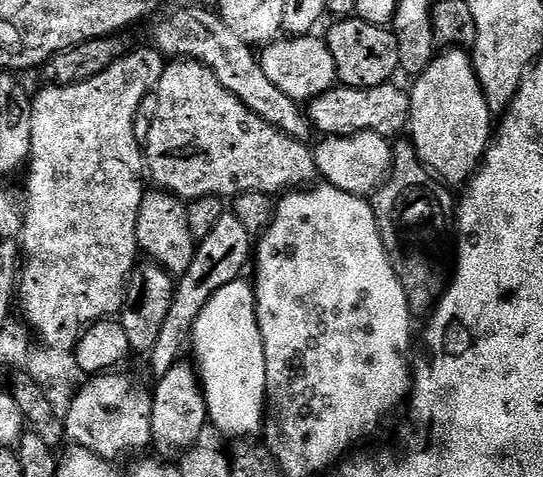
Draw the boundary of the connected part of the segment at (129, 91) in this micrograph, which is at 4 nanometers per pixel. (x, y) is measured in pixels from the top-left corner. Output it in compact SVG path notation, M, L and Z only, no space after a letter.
M147 46L141 52L132 52L129 56L124 56L121 60L113 59L109 63L108 67L104 68L99 72L94 78L90 78L86 82L78 82L77 84L71 84L65 88L57 88L55 86L44 86L44 89L36 96L36 101L33 102L32 107L30 107L30 113L32 115L32 121L30 122L31 133L32 133L32 150L31 157L26 164L26 171L28 170L28 200L26 196L26 207L23 209L24 213L24 231L22 233L22 252L26 259L22 264L22 271L18 277L18 304L24 307L24 314L22 314L23 319L29 329L38 337L39 343L43 346L55 346L59 349L67 349L69 346L76 347L79 342L80 337L83 335L85 329L91 327L92 324L96 324L101 320L106 320L115 317L119 313L120 309L124 307L124 293L128 287L128 277L131 276L133 268L137 267L138 259L138 249L136 246L136 223L138 222L138 210L142 206L142 198L146 194L146 188L144 188L144 180L146 184L146 152L142 147L142 140L136 137L136 115L140 112L140 103L144 99L149 99L150 93L155 89L156 83L162 78L166 67L165 57L161 56L159 52L156 51L155 47Z

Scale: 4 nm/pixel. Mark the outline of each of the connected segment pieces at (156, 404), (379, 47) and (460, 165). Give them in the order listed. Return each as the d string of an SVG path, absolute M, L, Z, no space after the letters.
M177 362L159 377L156 390L151 393L153 402L152 441L164 452L180 452L183 448L199 445L204 427L209 427L208 407L197 369L191 363Z
M340 18L335 21L336 25L326 35L326 43L330 54L334 54L336 63L336 79L345 88L373 88L379 84L389 83L392 75L397 75L400 59L398 58L398 46L396 38L388 28L379 28L370 22L362 22L355 18Z
M459 47L441 51L413 84L416 85L410 88L412 105L408 111L407 131L412 132L410 143L416 148L418 158L429 172L439 179L441 176L446 183L467 185L476 175L476 169L480 167L494 135L494 112L488 107L488 99L484 97L484 91L476 77L476 67L472 64L471 55Z

